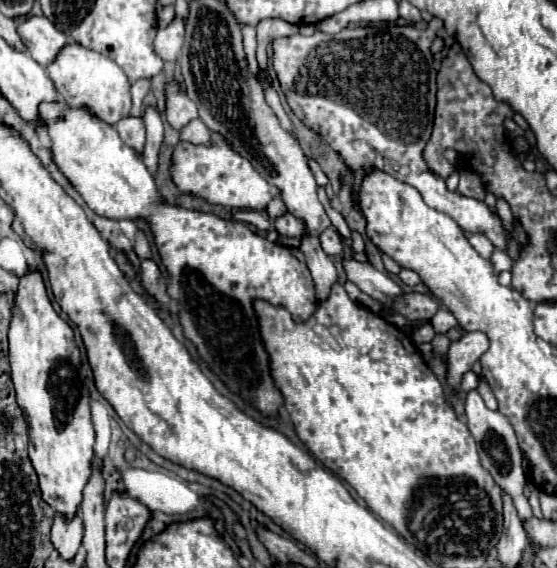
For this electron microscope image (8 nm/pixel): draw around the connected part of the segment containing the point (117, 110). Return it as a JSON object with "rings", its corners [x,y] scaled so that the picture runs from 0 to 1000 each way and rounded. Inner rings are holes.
{"rings":[[[122,72],[101,97],[101,104],[83,118],[90,139],[97,143],[101,160],[126,188],[154,185],[169,202],[180,202],[190,217],[205,220],[223,202],[233,199],[233,143],[223,125],[194,100],[154,86],[136,72]]]}

